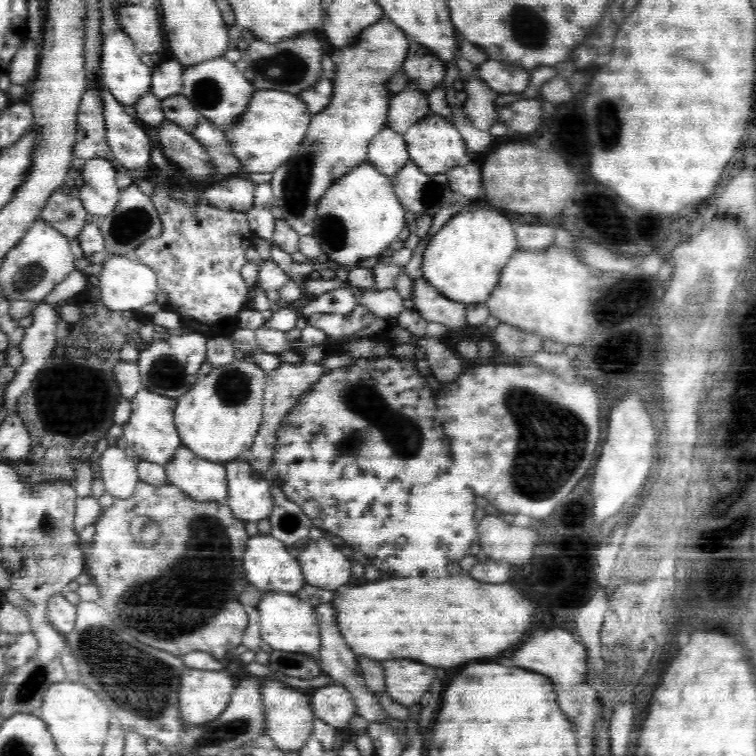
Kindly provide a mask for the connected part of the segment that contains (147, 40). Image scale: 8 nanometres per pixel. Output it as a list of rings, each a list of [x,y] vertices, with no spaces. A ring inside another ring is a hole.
[[[139,3],[118,6],[118,21],[124,33],[134,42],[140,55],[158,54],[166,45],[162,20],[156,8],[143,8]]]

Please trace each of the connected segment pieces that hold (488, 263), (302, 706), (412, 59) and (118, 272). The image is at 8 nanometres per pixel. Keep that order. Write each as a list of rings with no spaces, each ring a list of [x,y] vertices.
[[[490,206],[472,211],[464,207],[429,239],[423,253],[423,277],[435,290],[466,306],[485,304],[502,269],[519,249],[512,222],[500,212]]]
[[[259,680],[260,692],[265,712],[265,728],[272,741],[284,752],[299,752],[313,734],[315,714],[311,707],[309,695],[299,689],[282,684],[281,681]]]
[[[409,41],[409,52],[402,70],[410,79],[409,87],[428,92],[442,86],[446,76],[445,64],[426,46],[416,41]]]
[[[110,254],[102,263],[102,272],[98,280],[100,281],[99,289],[101,290],[101,301],[104,307],[111,311],[140,311],[150,303],[156,302],[158,294],[156,272],[143,264],[142,262],[133,262],[125,255]]]

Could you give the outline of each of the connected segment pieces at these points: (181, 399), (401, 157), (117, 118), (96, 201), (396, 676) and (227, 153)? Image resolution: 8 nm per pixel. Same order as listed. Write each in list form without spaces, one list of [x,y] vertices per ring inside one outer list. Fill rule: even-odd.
[[[237,357],[230,364],[213,367],[206,376],[198,376],[192,388],[177,398],[174,424],[181,444],[211,462],[226,464],[242,457],[262,422],[265,386],[265,370],[246,357]]]
[[[384,128],[369,144],[366,161],[391,178],[411,160],[402,134]]]
[[[103,82],[99,86],[99,97],[107,141],[117,164],[133,170],[143,169],[150,161],[150,152],[155,143],[146,134],[144,125],[126,113],[125,106],[116,100]]]
[[[94,157],[84,163],[81,175],[84,184],[79,198],[87,214],[93,217],[110,214],[118,204],[122,189],[115,165],[106,157]]]
[[[386,660],[382,662],[386,672],[388,696],[402,706],[416,704],[424,692],[430,690],[430,684],[436,680],[432,666],[410,662],[410,660]]]
[[[202,117],[191,134],[204,147],[220,176],[228,177],[236,173],[236,170],[240,172],[242,165],[231,151],[232,144],[210,120]]]

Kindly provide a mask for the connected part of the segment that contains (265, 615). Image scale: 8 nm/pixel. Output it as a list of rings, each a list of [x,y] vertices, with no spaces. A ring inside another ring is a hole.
[[[270,591],[263,593],[256,608],[260,614],[260,636],[274,651],[317,656],[321,645],[321,634],[314,606],[304,602],[296,594]]]

